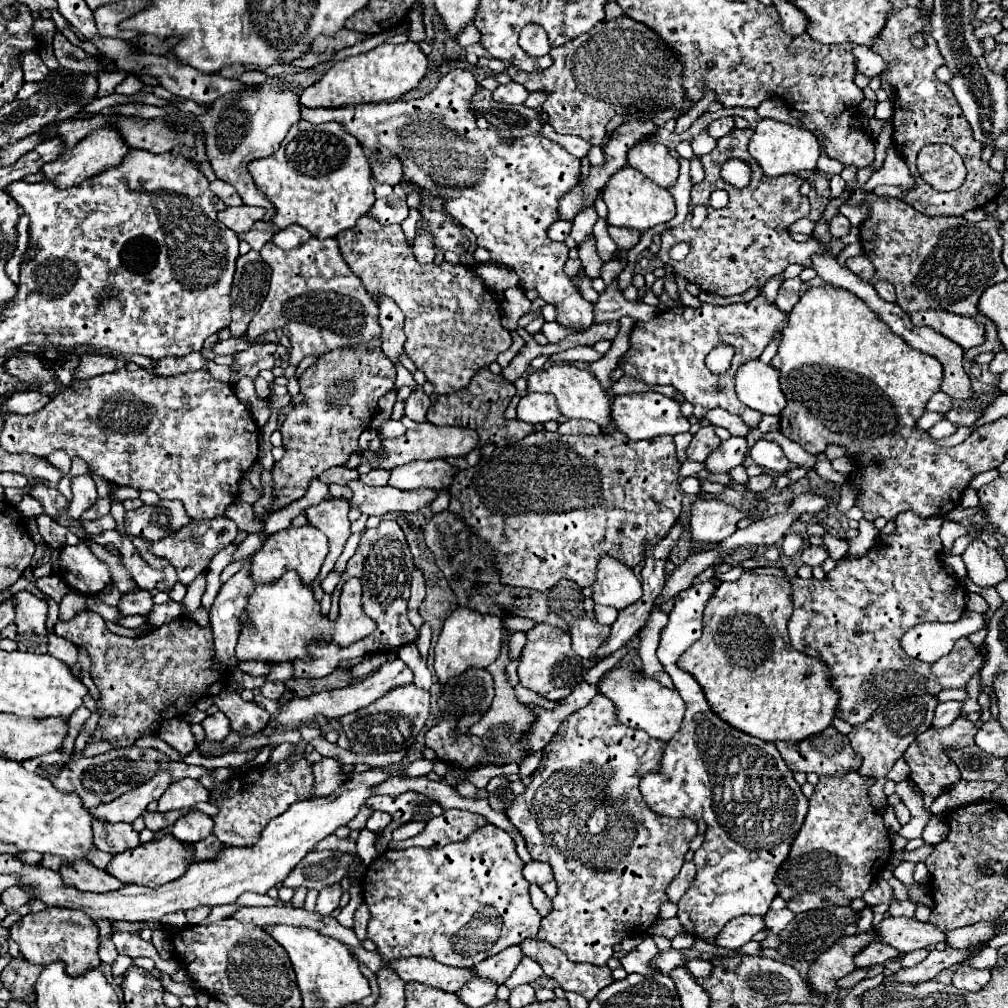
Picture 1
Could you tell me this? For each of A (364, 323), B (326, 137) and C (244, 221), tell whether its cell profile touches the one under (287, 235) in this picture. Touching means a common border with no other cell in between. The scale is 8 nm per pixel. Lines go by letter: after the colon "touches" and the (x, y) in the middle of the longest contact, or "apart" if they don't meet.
A: touches (291, 249)
B: touches (299, 226)
C: apart

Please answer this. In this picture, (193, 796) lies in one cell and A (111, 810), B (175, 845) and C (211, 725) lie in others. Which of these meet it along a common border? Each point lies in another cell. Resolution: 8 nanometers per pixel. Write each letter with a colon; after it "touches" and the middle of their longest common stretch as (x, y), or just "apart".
A: touches (164, 790)
B: apart
C: apart

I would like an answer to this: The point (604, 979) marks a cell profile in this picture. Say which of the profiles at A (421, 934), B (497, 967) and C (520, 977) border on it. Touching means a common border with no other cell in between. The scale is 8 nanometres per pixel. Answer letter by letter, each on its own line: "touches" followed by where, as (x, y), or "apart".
A: touches (528, 938)
B: touches (522, 950)
C: touches (536, 961)

